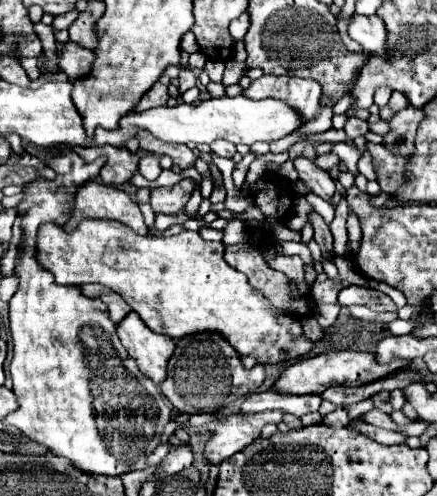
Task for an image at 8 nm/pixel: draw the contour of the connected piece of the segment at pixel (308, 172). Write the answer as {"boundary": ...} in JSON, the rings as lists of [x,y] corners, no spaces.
{"boundary":[[[295,156],[293,158],[295,170],[299,172],[299,180],[317,196],[321,196],[323,200],[329,200],[335,192],[335,184],[331,180],[331,176],[323,170],[319,170],[309,158],[303,156]]]}

